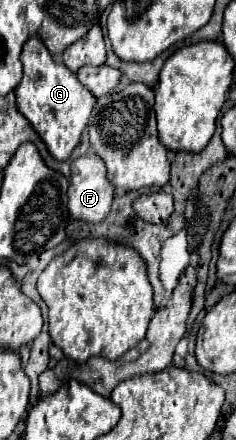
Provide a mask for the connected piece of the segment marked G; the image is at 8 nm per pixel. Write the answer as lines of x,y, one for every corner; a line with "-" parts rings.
30,36
22,50
22,66
24,66
24,78
16,88
16,104
18,112
30,120
32,128
38,132
42,142
46,144
48,152
56,160
68,160
72,150
78,146
80,136
88,124
90,112
94,108
96,98
90,90
86,90
76,74
72,74
64,64
56,64
44,46
42,38

